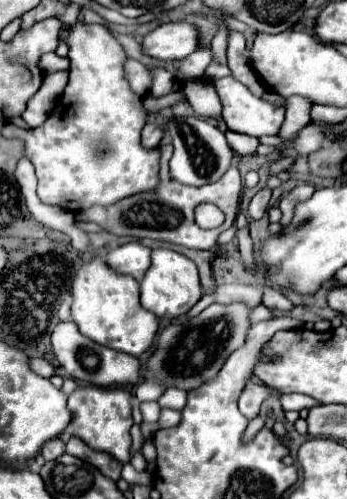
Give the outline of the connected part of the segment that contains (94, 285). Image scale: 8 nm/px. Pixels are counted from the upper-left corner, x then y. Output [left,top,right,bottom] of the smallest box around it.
[72,257,160,357]

